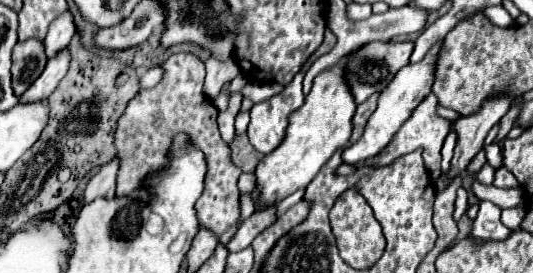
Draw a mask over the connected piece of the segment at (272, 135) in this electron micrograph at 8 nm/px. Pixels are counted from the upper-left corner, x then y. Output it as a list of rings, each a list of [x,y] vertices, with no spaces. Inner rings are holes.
[[[327,26],[325,30],[325,39],[323,43],[306,61],[301,72],[299,72],[299,74],[297,74],[297,76],[295,76],[295,78],[285,86],[285,90],[283,90],[283,92],[279,92],[279,94],[275,94],[275,96],[273,96],[273,100],[265,100],[265,102],[255,104],[255,106],[251,108],[251,112],[249,112],[249,114],[251,114],[251,122],[249,122],[249,130],[247,130],[247,134],[249,134],[251,144],[253,144],[261,154],[269,154],[273,148],[277,148],[277,146],[279,146],[279,142],[281,142],[281,140],[283,140],[283,136],[285,136],[285,128],[287,128],[287,118],[289,118],[289,114],[291,114],[291,112],[295,112],[297,108],[301,108],[301,106],[303,106],[303,102],[305,102],[305,96],[303,96],[303,90],[301,90],[301,82],[303,82],[305,73],[317,58],[328,53],[336,44],[336,36]]]

